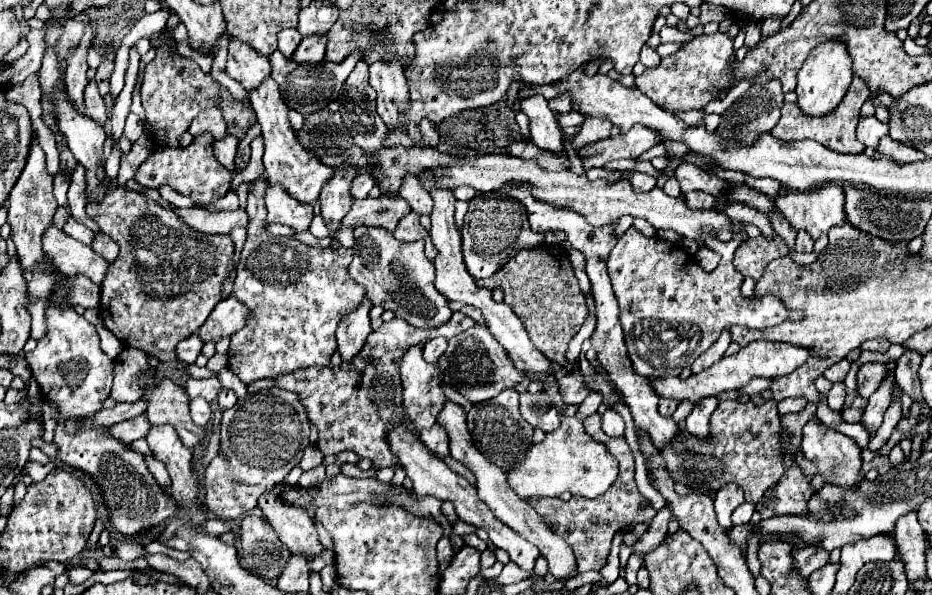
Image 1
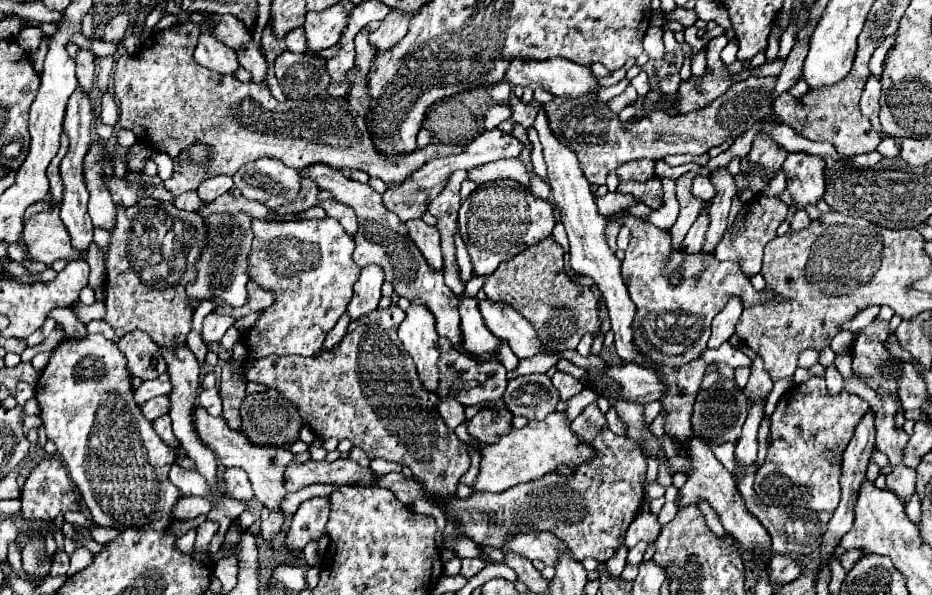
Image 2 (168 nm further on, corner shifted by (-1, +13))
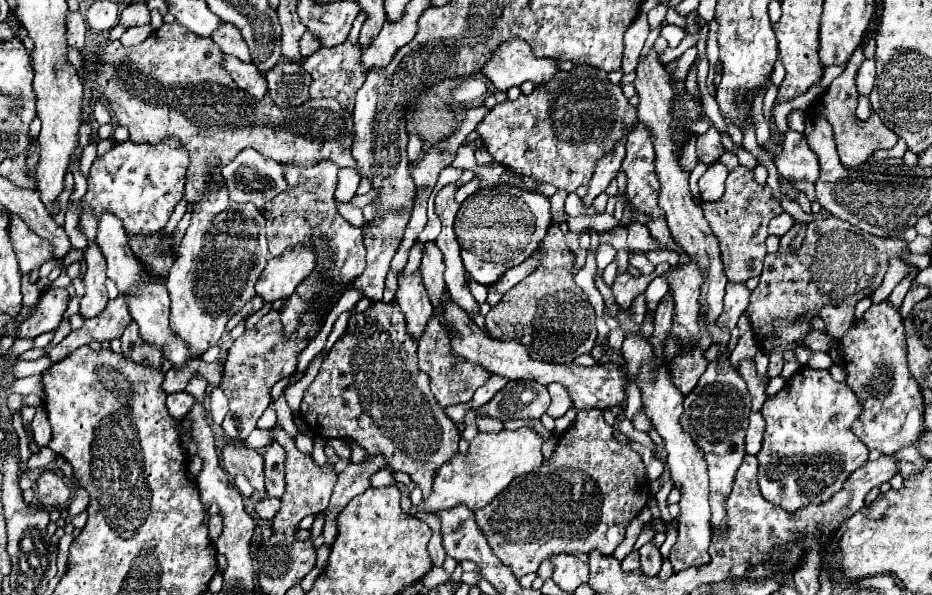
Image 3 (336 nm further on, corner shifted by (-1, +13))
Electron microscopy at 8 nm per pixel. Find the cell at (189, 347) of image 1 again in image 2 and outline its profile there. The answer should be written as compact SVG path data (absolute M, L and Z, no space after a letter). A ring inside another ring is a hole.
M216 312L208 314L204 320L204 328L202 328L202 338L204 342L220 342L220 338L224 336L224 332L234 324L236 320L232 316L220 316Z

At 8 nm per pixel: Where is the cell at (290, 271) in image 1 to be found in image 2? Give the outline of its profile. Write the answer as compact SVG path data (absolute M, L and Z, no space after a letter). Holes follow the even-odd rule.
M306 218L306 220L294 220L294 222L254 220L252 232L254 232L254 242L248 258L250 278L256 280L262 288L270 290L276 296L276 302L262 312L260 320L250 328L246 336L242 336L242 342L246 348L254 352L256 358L264 358L270 354L312 356L322 348L326 334L332 330L338 318L346 312L348 302L352 298L352 286L360 276L360 266L356 266L356 262L352 260L354 240L344 232L340 222L336 222L334 218L322 218L322 220Z

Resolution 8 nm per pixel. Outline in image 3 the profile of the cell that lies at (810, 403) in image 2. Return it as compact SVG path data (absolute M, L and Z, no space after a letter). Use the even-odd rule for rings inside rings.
M810 366L800 368L776 396L764 402L760 412L766 420L766 432L762 450L758 452L758 486L768 502L788 512L828 502L844 486L844 480L868 460L870 450L852 432L852 424L860 416L862 404L852 388L836 382L828 370L812 370Z

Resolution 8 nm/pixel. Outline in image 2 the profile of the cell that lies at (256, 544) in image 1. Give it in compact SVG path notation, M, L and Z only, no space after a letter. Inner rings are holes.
M262 508L262 516L260 516L260 536L264 538L264 540L274 540L276 538L276 534L280 532L280 526L282 526L282 522L284 522L284 516L282 516L282 512L272 512L272 510L268 510L268 508Z

